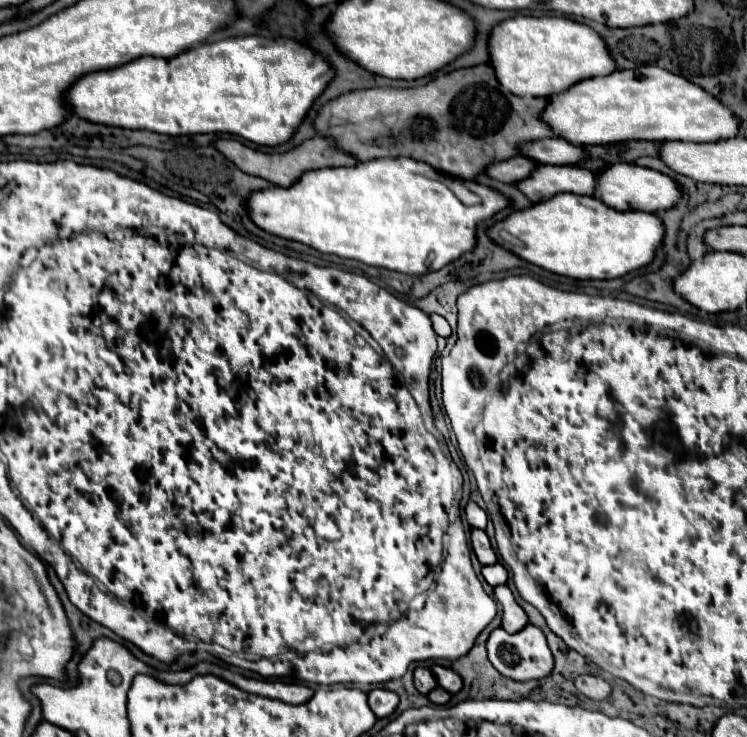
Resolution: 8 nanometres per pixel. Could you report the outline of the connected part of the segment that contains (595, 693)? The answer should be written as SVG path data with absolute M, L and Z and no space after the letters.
M580 675L576 679L576 687L582 695L590 699L608 699L612 693L612 685L602 677L594 677L594 675Z

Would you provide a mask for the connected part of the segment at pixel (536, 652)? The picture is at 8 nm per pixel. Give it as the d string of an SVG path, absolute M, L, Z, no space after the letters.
M526 625L522 631L518 633L506 633L502 629L496 629L490 633L490 639L486 643L488 649L488 659L490 663L504 675L510 677L514 681L530 681L530 679L544 679L552 673L554 667L554 657L550 653L550 647L546 643L544 633L534 627L534 625Z

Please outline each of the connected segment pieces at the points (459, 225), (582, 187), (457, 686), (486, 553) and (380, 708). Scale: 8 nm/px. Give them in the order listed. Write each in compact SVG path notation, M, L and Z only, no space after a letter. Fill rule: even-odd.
M406 157L374 159L358 163L354 167L328 167L306 171L290 187L268 187L254 191L246 201L246 209L248 217L254 221L256 227L282 239L292 239L320 253L356 259L366 265L422 275L438 271L446 263L450 263L450 259L458 259L458 255L470 251L470 247L474 247L474 233L478 221L492 217L496 211L504 209L510 203L504 195L490 187L478 185L474 181L464 181L464 185L482 199L478 205L462 205L442 181L432 177L432 167L422 161Z
M536 165L534 171L516 183L516 187L532 201L542 203L556 193L576 193L594 195L596 175L580 167L550 167Z
M434 665L432 671L434 671L434 677L438 679L438 685L444 687L446 691L458 693L462 689L462 679L456 671L452 671L448 667L442 667L442 665Z
M472 529L472 549L482 565L494 565L498 561L496 553L490 547L486 531L482 531L482 529Z
M374 689L368 693L368 705L376 717L388 717L398 707L398 695L388 689Z

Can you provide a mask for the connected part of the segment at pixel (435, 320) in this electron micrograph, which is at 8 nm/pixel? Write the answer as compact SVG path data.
M432 315L432 325L434 325L434 331L440 335L440 337L450 337L450 325L446 323L446 319L442 319L440 315Z

